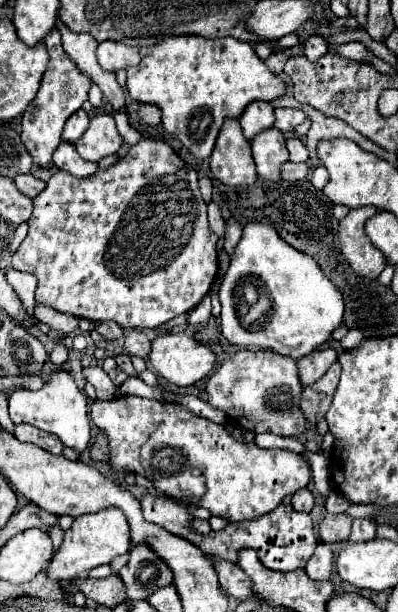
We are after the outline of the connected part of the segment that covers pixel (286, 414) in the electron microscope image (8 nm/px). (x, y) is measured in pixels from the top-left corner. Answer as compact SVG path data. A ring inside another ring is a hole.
M240 350L212 370L206 382L206 402L254 434L272 432L276 436L300 436L306 430L306 418L300 410L302 390L304 386L298 378L294 358L272 350Z

